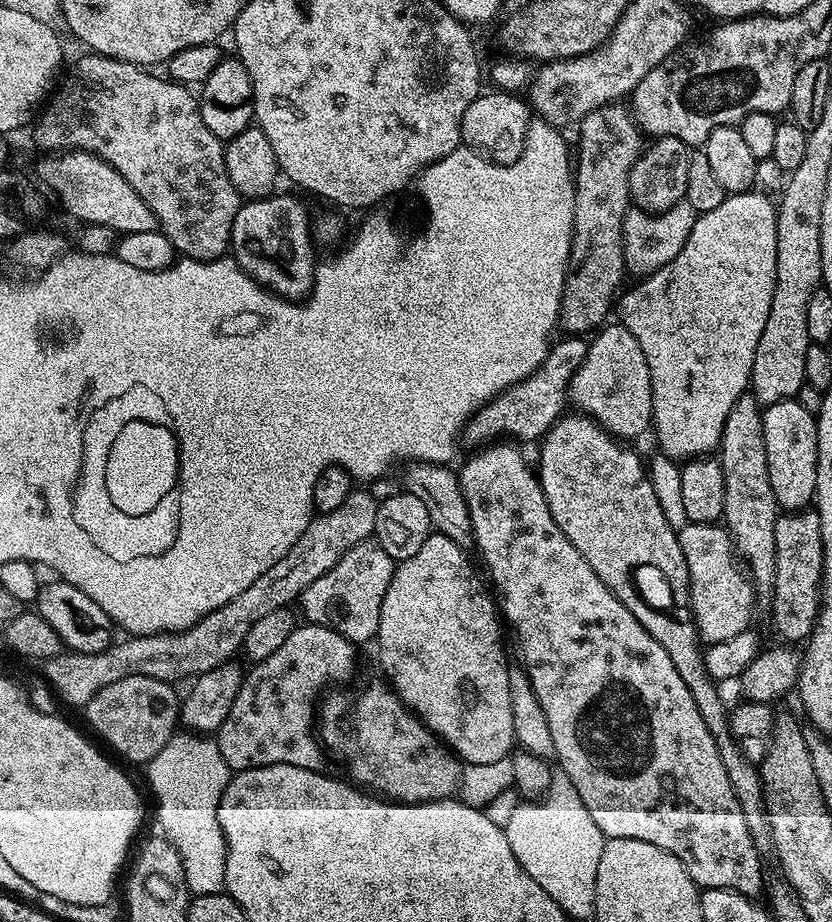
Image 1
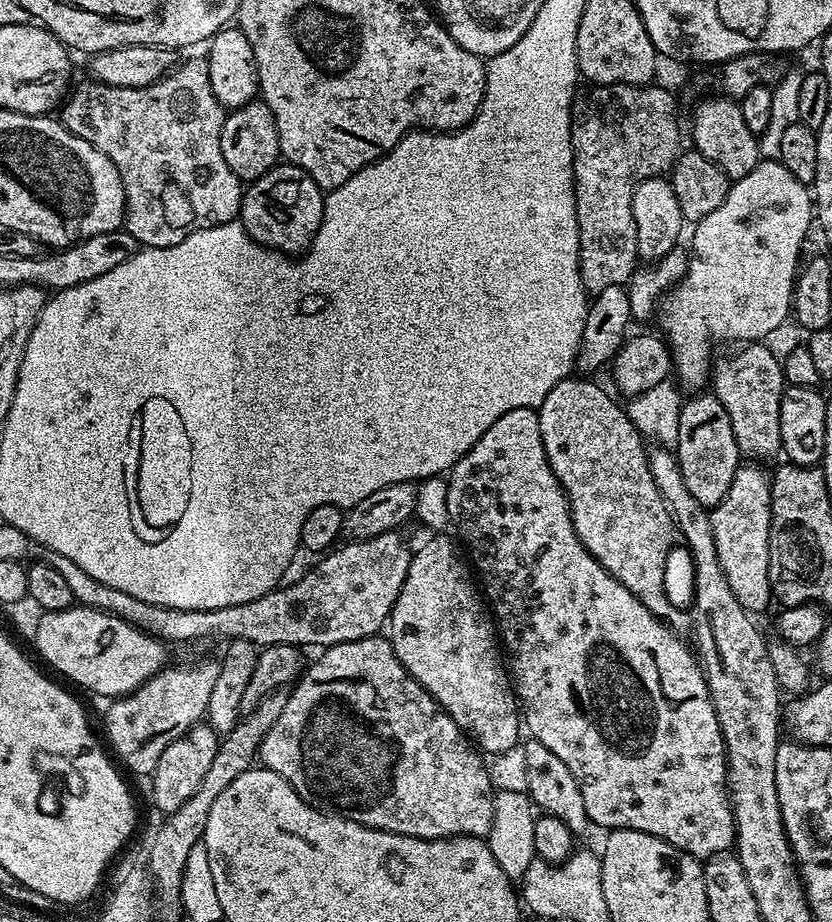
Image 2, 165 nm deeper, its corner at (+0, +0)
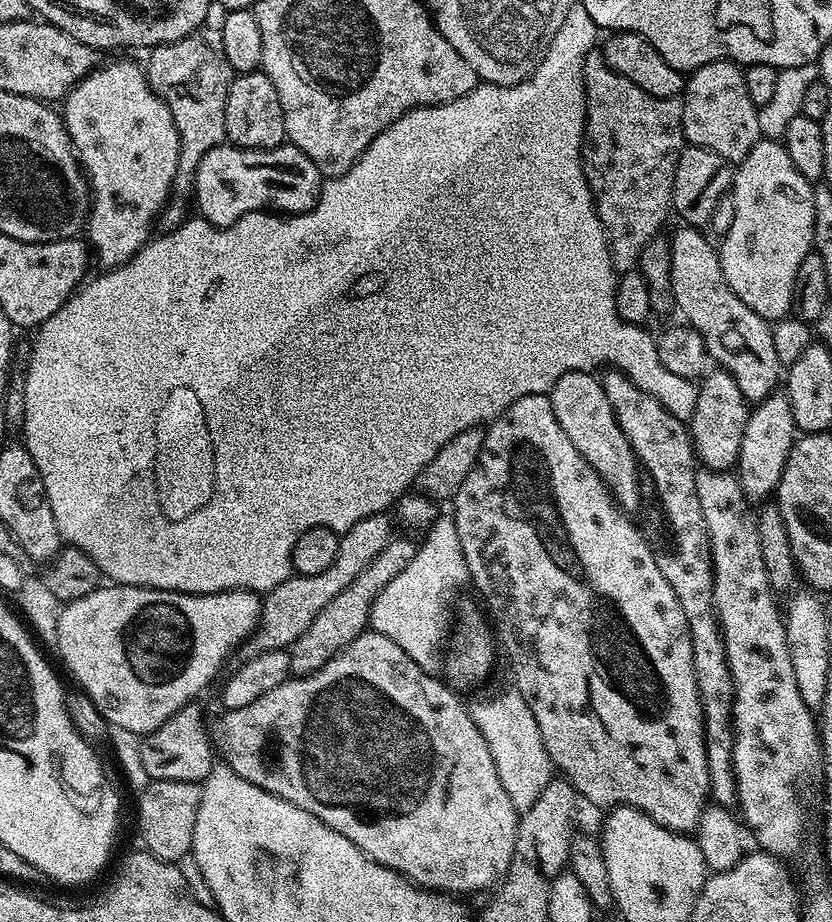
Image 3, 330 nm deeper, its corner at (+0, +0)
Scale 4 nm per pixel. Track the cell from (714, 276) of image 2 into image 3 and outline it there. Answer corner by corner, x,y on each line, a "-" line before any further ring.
762,138
750,150
750,154
746,154
746,158
735,165
732,187
730,189
730,200
732,196
732,225
729,226
728,233
724,236
724,241
719,241
718,244
720,261
722,262
722,274
726,274
726,282
730,282
730,290
734,290
734,294
738,294
738,298
742,298
742,302
746,302
746,306
750,306
750,310
754,310
754,314
758,314
763,320
775,322
785,319
791,313
794,278
798,278
798,266
802,266
802,258
806,258
809,252
813,251
814,202
812,201
812,190
813,185
809,180
802,178
802,174
798,174
798,170
794,170
794,162
790,162
790,154
786,154
786,150
780,140

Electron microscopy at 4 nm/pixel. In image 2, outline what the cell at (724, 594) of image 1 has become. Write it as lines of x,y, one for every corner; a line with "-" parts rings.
745,463
734,474
726,498
717,508
711,509
714,546
718,550
718,562
734,598
749,614
757,614
774,597
768,571
770,570
770,510
772,509
772,486
769,473
755,463

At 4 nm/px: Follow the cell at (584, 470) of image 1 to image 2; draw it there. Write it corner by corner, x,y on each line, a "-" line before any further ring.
576,379
560,380
558,386
546,394
538,409
542,446
546,450
550,470
554,470
556,480
568,499
574,530
589,554
618,582
622,582
622,586
626,586
626,590
630,590
646,610
650,610
673,632
687,633
692,627
692,613
675,608
664,585
664,567
668,564
668,551
672,548
674,521
654,482
654,474
650,474
646,441
627,411
608,397
606,389
599,388
592,381
595,379

